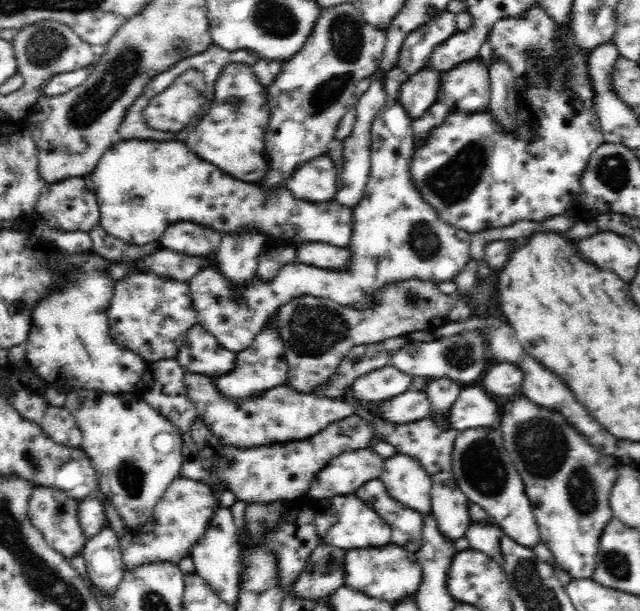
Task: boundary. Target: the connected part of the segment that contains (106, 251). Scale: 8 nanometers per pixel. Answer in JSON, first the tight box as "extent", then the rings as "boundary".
{"extent":[88,226,161,263],"boundary":[[[101,226],[92,227],[88,234],[91,238],[91,251],[105,257],[112,263],[135,262],[161,248],[159,244],[155,247],[127,245],[124,241],[111,237]]]}

